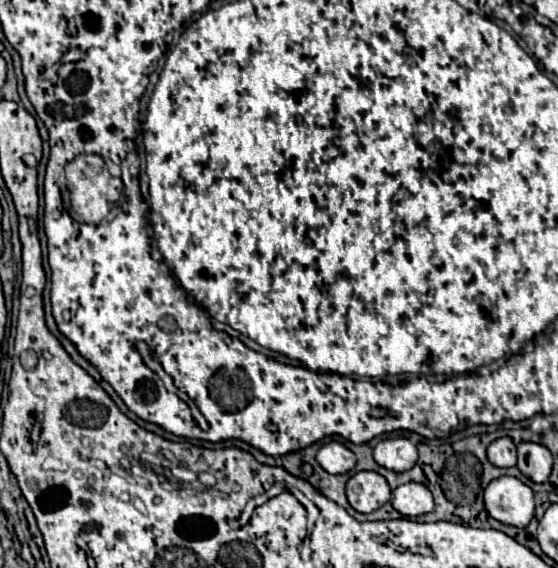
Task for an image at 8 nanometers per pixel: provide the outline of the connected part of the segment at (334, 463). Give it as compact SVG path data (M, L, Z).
M335 440L323 444L315 458L329 474L345 474L353 470L357 462L355 454L349 448L345 448L341 442L335 442Z

